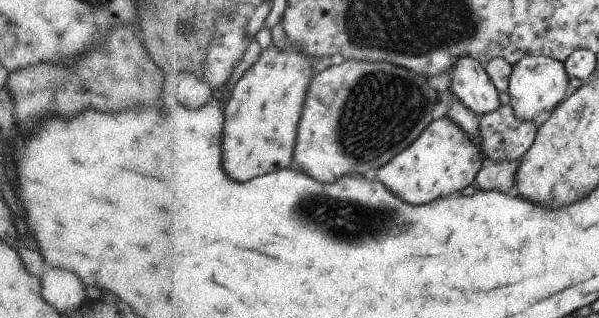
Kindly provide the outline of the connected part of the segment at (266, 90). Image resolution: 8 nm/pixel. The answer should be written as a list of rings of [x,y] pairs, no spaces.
[[[286,40],[284,48],[278,48],[274,42],[262,50],[259,60],[249,68],[235,85],[227,105],[227,126],[225,126],[225,170],[237,178],[237,182],[249,182],[253,178],[279,172],[293,166],[296,161],[295,146],[299,136],[299,122],[303,116],[303,106],[307,100],[307,90],[313,82],[313,58],[305,54],[305,46]]]

